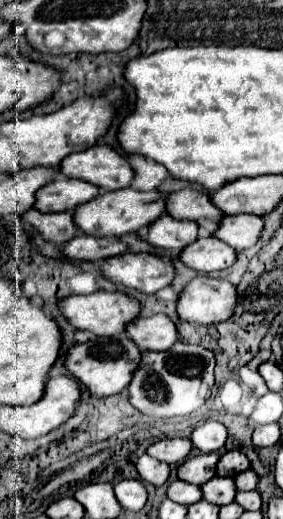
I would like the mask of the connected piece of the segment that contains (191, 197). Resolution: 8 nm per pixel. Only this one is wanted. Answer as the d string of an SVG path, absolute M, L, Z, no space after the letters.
M194 188L170 192L166 196L166 214L178 220L192 220L200 224L200 228L206 228L210 234L218 228L222 220L222 212L218 212L218 208L210 202L208 194Z

